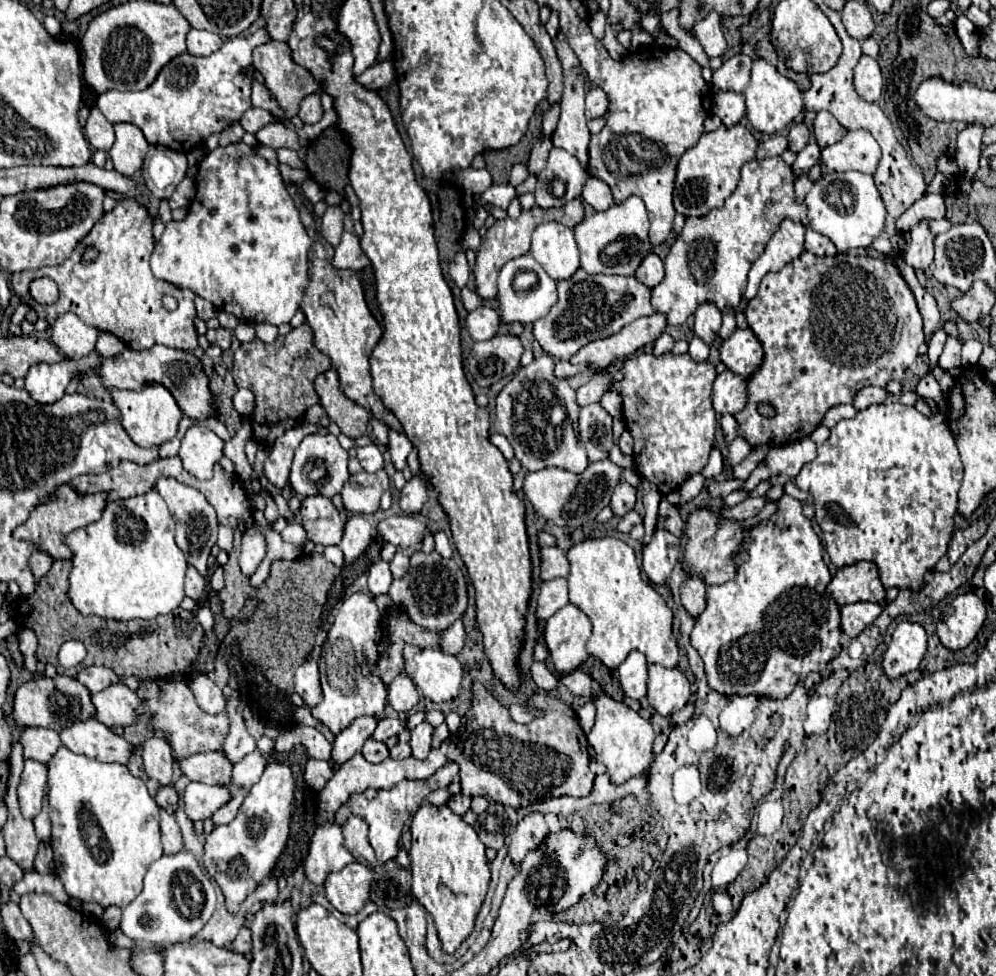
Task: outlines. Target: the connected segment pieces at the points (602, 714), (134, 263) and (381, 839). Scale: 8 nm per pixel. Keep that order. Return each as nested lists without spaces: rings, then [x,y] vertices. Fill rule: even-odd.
[[[595,693],[595,707],[597,707],[597,719],[587,739],[589,745],[595,749],[595,761],[607,767],[611,783],[623,785],[631,777],[647,775],[649,767],[655,761],[653,727],[639,713],[635,713],[633,709],[629,709],[619,701],[613,701],[605,693]]]
[[[123,199],[111,213],[105,213],[99,223],[81,239],[69,259],[61,265],[41,267],[35,271],[21,271],[11,275],[11,285],[15,295],[35,309],[43,313],[43,317],[53,323],[61,313],[73,311],[87,325],[109,331],[119,337],[133,351],[147,351],[153,345],[175,347],[183,351],[193,351],[197,345],[197,329],[195,329],[195,293],[171,287],[169,283],[157,281],[149,267],[149,255],[153,251],[153,219],[149,211],[133,199]],[[87,245],[95,245],[99,249],[99,257],[91,263],[81,263],[83,249]],[[35,277],[51,277],[59,287],[59,299],[51,305],[39,305],[29,295],[29,281]],[[169,293],[179,301],[175,311],[167,311],[161,303],[163,295]]]
[[[449,763],[449,765],[445,765],[445,767],[441,767],[435,775],[431,775],[429,779],[423,779],[423,781],[401,781],[401,783],[397,783],[393,789],[389,789],[389,791],[379,791],[377,793],[377,797],[375,799],[371,799],[371,801],[367,801],[363,795],[351,795],[349,799],[347,799],[347,803],[343,803],[341,805],[341,809],[335,813],[335,821],[337,823],[345,823],[347,821],[347,817],[349,815],[359,815],[367,825],[369,825],[369,843],[371,843],[371,847],[375,849],[375,853],[377,853],[377,859],[379,861],[389,861],[389,859],[395,859],[395,855],[397,855],[397,851],[399,851],[399,837],[401,837],[401,829],[403,829],[403,825],[409,821],[409,817],[421,807],[421,803],[423,803],[423,799],[431,793],[431,791],[435,791],[435,789],[439,789],[439,787],[447,787],[451,781],[453,781],[453,777],[459,773],[459,767],[455,765],[455,763]]]

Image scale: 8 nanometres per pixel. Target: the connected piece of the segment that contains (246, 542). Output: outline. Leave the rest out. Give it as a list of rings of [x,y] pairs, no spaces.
[[[247,527],[247,531],[243,533],[243,545],[241,545],[241,555],[239,555],[241,573],[251,577],[257,571],[259,563],[263,561],[265,551],[267,551],[267,543],[259,527]]]

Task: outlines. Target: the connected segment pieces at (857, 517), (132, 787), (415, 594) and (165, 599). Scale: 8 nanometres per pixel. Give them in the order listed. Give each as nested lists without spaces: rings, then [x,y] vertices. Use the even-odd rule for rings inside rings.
[[[879,403],[879,405],[871,405],[863,411],[859,411],[853,419],[845,419],[845,421],[837,423],[831,429],[829,439],[817,447],[817,459],[807,463],[801,469],[801,473],[795,477],[795,485],[799,489],[809,491],[815,499],[815,505],[813,505],[815,517],[823,531],[827,551],[829,551],[833,565],[847,567],[847,565],[853,565],[859,561],[873,561],[879,567],[879,575],[881,575],[885,589],[909,587],[909,589],[917,591],[923,585],[923,577],[927,575],[927,571],[931,571],[935,567],[935,563],[947,553],[947,545],[949,545],[951,533],[953,533],[953,517],[957,511],[957,491],[961,487],[961,479],[963,479],[963,463],[959,459],[959,451],[957,451],[957,445],[955,445],[955,439],[953,439],[949,427],[947,427],[945,415],[937,413],[933,417],[925,417],[915,407],[907,407],[907,405],[899,405],[899,403]]]
[[[59,747],[49,761],[47,801],[53,823],[51,847],[55,853],[55,873],[67,895],[99,903],[101,907],[125,907],[131,903],[131,899],[135,899],[143,889],[143,875],[149,863],[163,855],[159,837],[159,807],[149,795],[145,783],[133,777],[127,767],[119,767],[117,763],[99,763],[85,755],[77,755],[67,747]]]
[[[423,551],[413,553],[409,571],[391,583],[389,597],[403,607],[415,623],[427,627],[429,631],[451,627],[453,621],[467,609],[467,585],[459,565],[453,559],[443,559],[435,551],[429,555]]]
[[[151,489],[149,493],[145,495],[139,495],[139,497],[131,497],[131,499],[121,499],[121,501],[111,501],[107,503],[103,515],[99,521],[83,527],[83,529],[77,529],[69,535],[65,535],[65,543],[69,545],[69,549],[73,551],[73,571],[71,571],[71,577],[69,577],[69,599],[71,603],[75,605],[75,609],[83,615],[99,615],[103,619],[119,619],[119,621],[129,621],[129,619],[155,619],[157,615],[167,615],[171,613],[173,609],[179,607],[179,603],[183,601],[185,593],[183,593],[183,581],[185,581],[185,569],[187,569],[187,559],[183,555],[183,551],[175,545],[175,521],[167,509],[167,503],[163,501],[163,497]]]

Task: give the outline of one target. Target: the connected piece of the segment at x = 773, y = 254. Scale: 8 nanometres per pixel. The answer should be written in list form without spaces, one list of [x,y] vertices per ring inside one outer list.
[[[785,219],[779,225],[779,231],[767,243],[763,255],[751,265],[745,299],[753,299],[757,295],[759,283],[769,271],[779,271],[783,265],[795,261],[805,251],[805,247],[803,247],[805,231],[807,229],[803,225],[793,223],[791,219]]]

